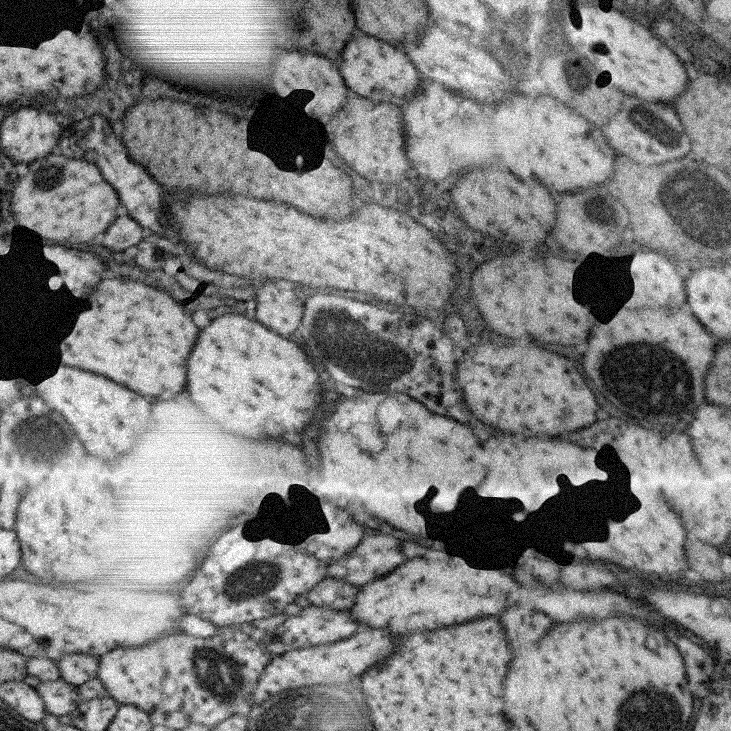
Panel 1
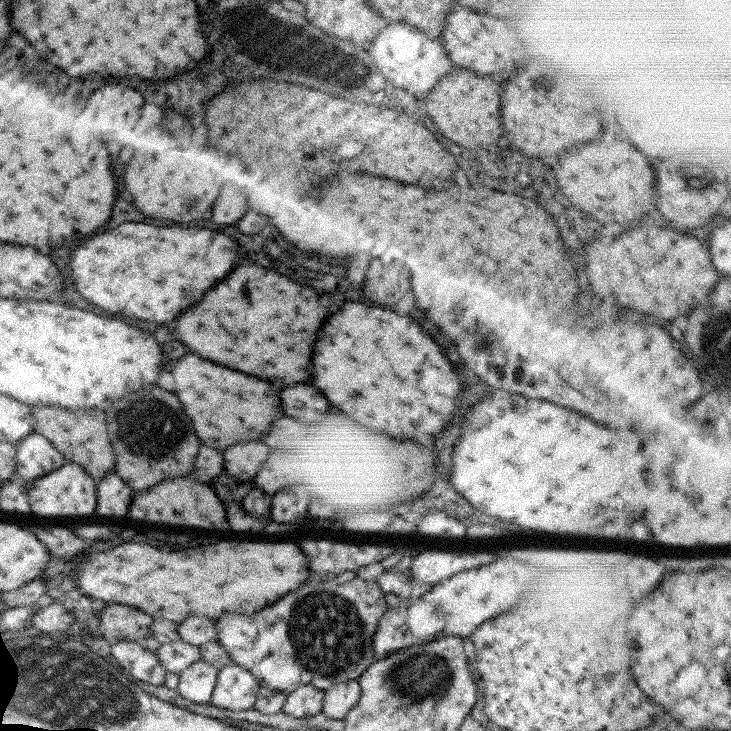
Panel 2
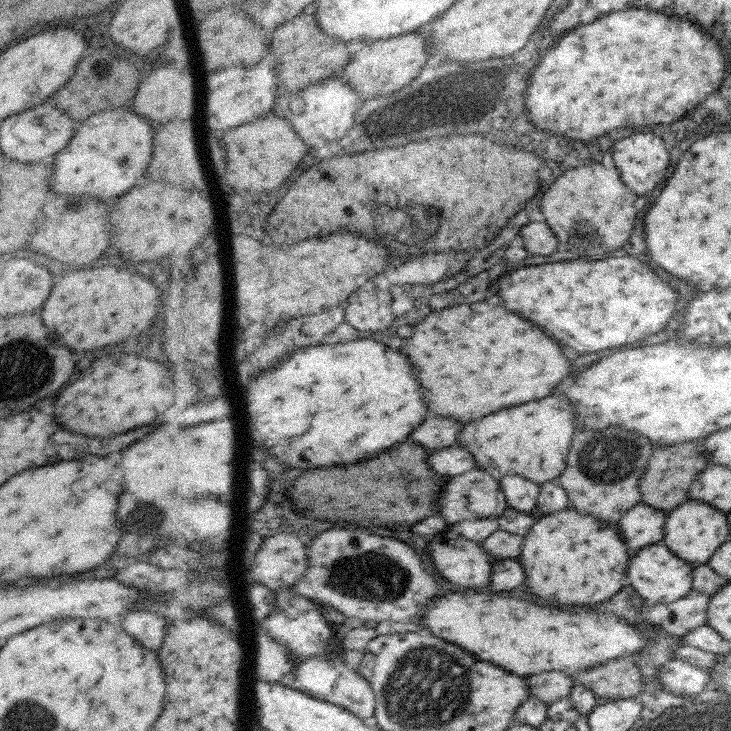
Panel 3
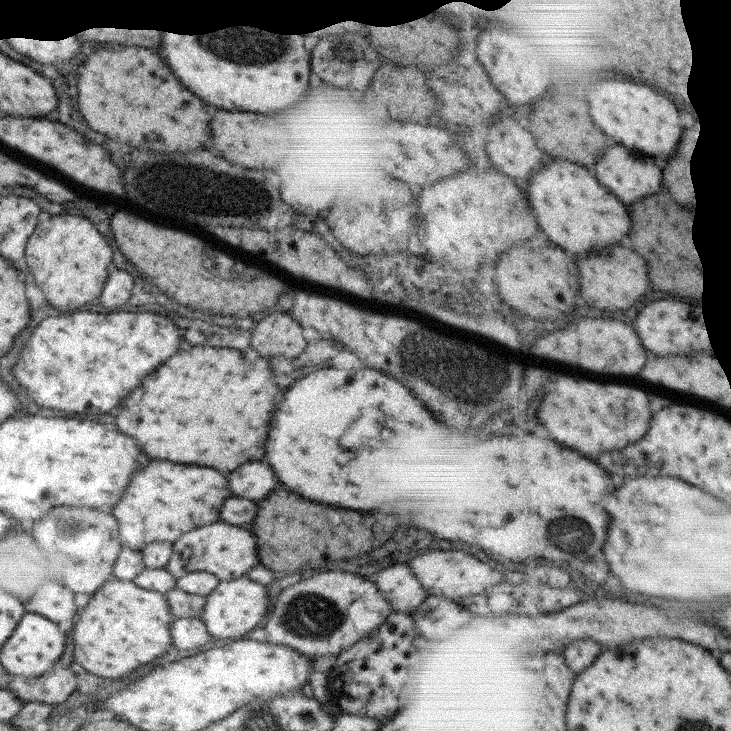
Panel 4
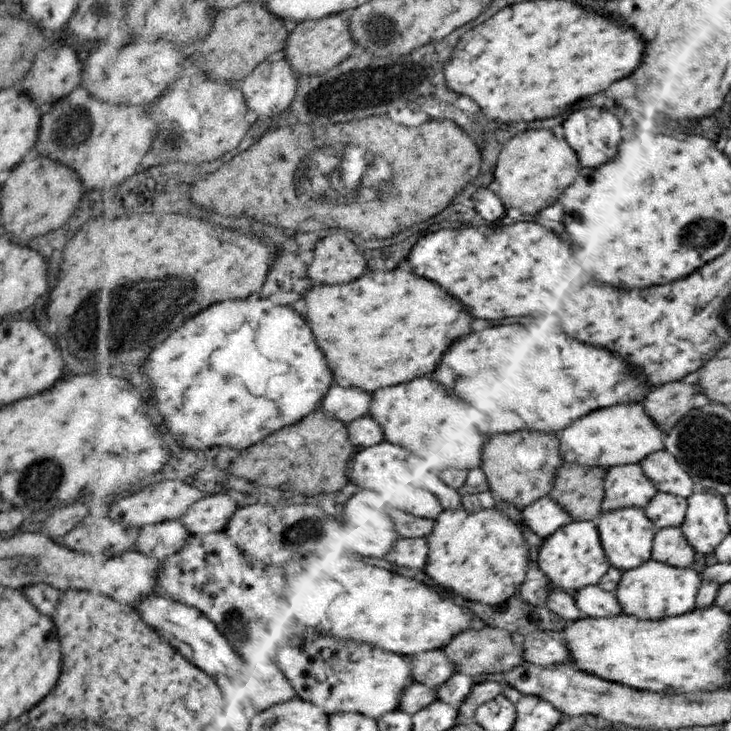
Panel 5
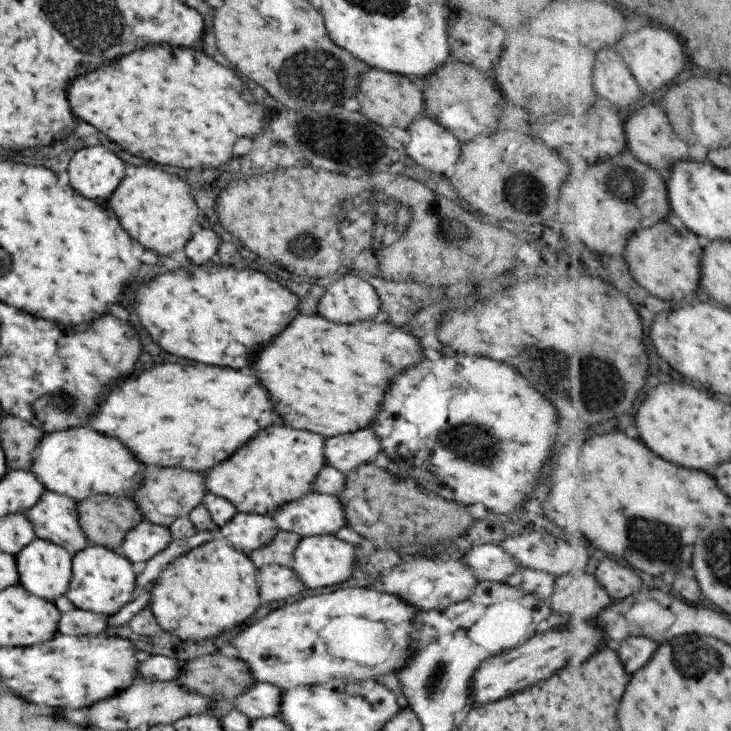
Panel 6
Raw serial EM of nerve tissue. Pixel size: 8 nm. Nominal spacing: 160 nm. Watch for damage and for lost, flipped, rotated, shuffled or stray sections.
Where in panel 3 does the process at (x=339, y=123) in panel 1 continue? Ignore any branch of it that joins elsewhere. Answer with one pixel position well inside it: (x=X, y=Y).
(x=262, y=157)

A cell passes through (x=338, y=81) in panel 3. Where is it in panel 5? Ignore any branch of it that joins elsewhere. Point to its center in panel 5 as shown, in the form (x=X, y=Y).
(x=271, y=88)

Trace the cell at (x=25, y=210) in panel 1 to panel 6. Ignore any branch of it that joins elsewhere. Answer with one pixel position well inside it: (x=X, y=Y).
(x=156, y=208)

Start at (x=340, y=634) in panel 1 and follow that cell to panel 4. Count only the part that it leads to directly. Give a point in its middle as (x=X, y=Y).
(x=437, y=618)

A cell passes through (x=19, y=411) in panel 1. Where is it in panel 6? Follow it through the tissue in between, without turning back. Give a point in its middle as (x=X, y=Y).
(x=166, y=494)

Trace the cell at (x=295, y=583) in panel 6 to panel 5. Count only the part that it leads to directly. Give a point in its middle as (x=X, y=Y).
(x=412, y=553)

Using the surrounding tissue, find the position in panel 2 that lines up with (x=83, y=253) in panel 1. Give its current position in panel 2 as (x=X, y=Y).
(x=183, y=230)

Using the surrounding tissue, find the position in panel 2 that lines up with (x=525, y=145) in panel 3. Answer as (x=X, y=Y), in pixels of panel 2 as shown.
(x=230, y=105)

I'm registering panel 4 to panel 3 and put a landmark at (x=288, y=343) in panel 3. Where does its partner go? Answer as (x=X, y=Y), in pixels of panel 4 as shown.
(x=357, y=363)

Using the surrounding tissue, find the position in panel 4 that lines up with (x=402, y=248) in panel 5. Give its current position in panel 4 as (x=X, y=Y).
(x=212, y=328)

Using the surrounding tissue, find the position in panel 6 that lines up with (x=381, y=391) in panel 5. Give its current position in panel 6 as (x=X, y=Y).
(x=295, y=433)

